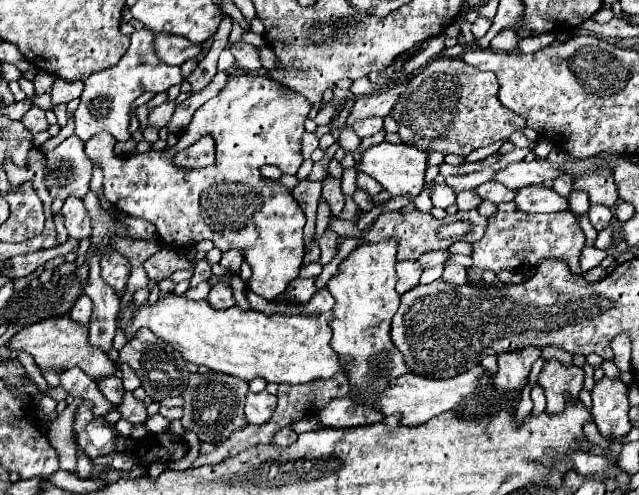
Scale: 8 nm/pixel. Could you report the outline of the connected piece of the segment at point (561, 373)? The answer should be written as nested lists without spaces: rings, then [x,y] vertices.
[[[547,360],[539,374],[539,386],[547,396],[547,410],[551,414],[561,412],[567,404],[565,392],[577,398],[579,390],[583,388],[583,378],[583,368],[575,364],[563,364],[559,360]]]

